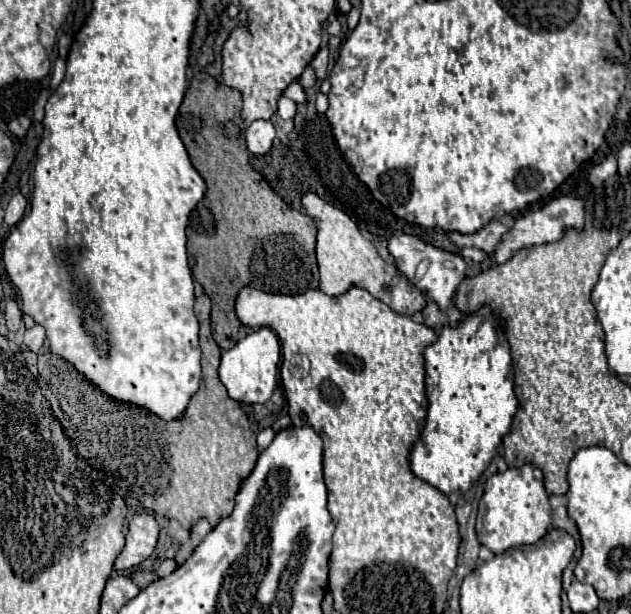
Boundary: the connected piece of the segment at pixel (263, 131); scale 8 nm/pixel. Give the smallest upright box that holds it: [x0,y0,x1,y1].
[246,120,276,156]

